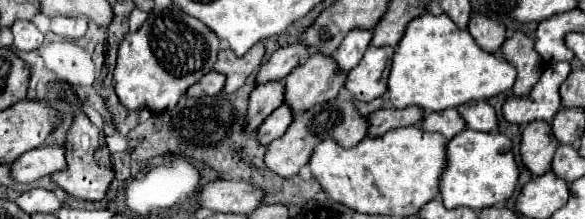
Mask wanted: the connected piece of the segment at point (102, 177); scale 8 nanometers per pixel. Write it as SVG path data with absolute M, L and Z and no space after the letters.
M76 106L76 120L68 132L68 170L52 174L52 182L58 184L64 192L68 192L72 198L90 200L90 202L104 200L104 196L110 188L110 182L114 178L114 168L112 166L100 166L94 160L94 152L100 150L100 144L102 144L100 130L88 120L88 116L82 112L82 108Z

